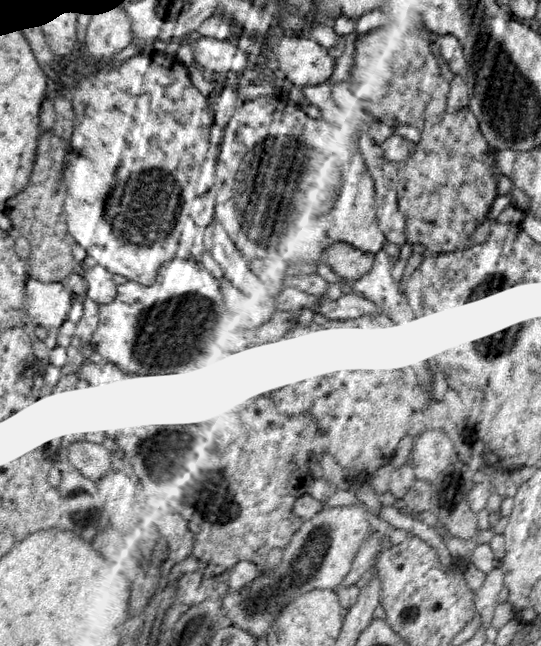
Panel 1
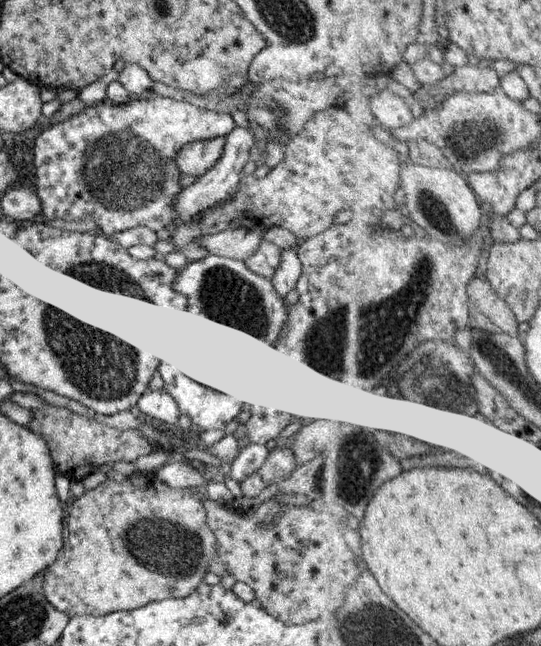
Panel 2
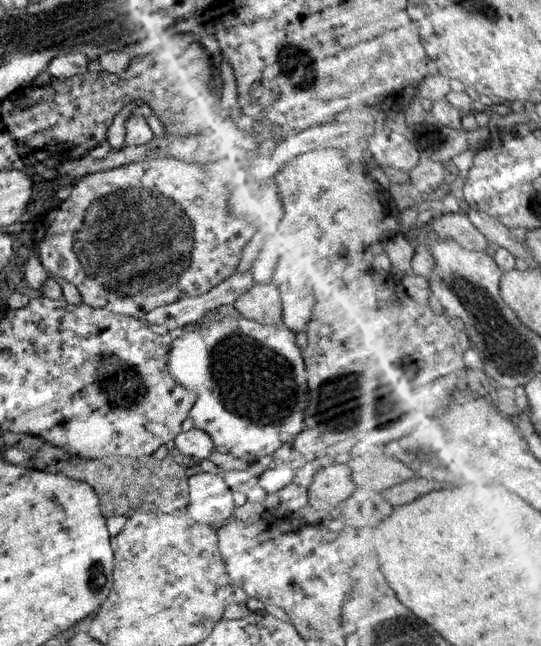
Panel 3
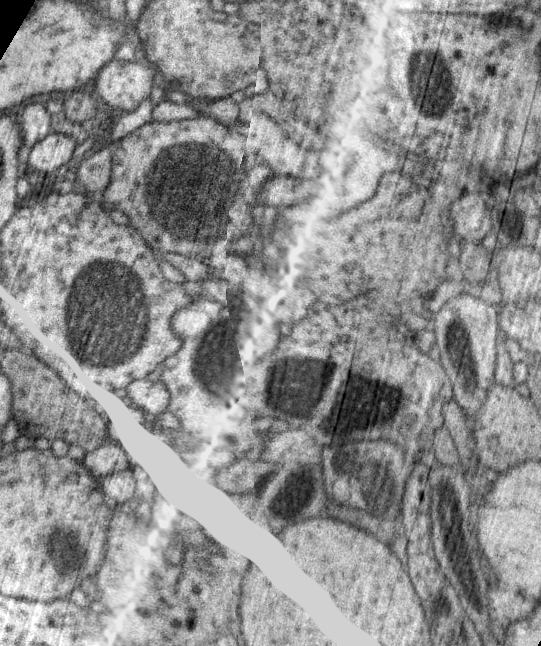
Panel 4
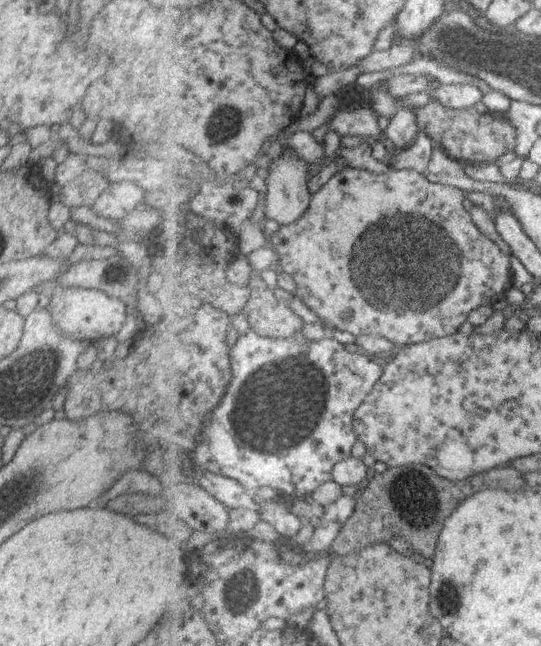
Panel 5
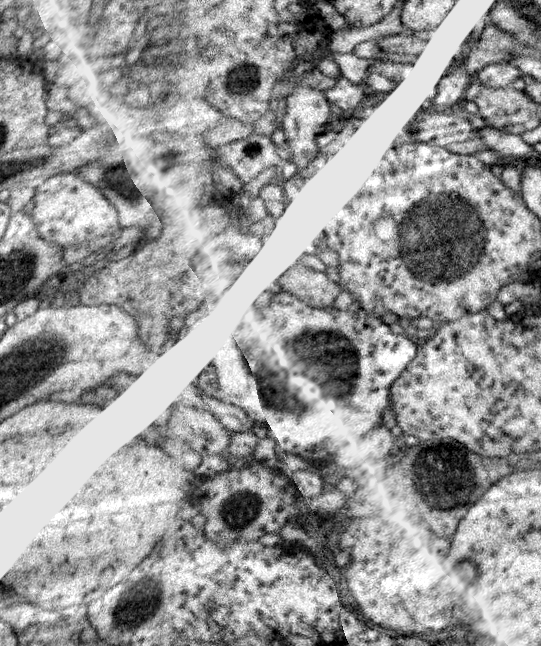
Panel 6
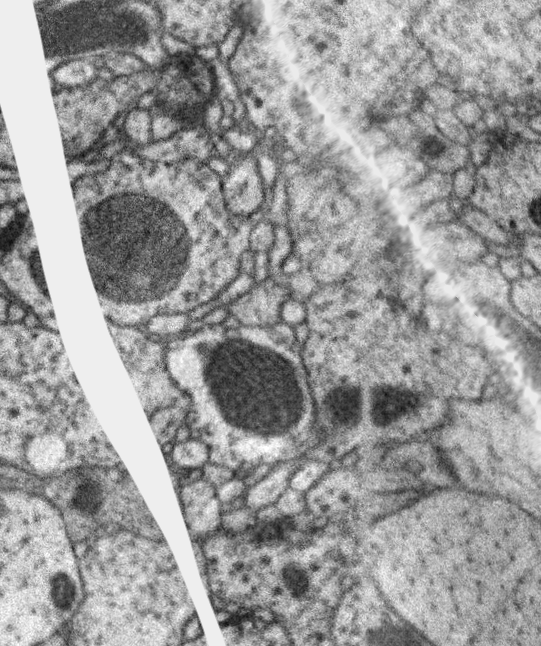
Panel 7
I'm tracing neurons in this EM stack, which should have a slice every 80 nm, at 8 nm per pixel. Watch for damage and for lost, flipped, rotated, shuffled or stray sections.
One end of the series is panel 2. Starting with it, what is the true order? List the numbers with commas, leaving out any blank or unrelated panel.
2, 4, 1, 3, 7, 5, 6

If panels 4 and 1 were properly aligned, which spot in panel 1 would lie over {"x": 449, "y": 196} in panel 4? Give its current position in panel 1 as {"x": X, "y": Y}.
{"x": 433, "y": 423}

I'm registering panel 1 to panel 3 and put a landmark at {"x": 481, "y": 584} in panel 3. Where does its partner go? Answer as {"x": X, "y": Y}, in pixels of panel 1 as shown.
{"x": 29, "y": 631}

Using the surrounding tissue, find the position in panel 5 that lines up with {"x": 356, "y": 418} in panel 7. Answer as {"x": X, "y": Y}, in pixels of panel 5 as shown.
{"x": 182, "y": 437}

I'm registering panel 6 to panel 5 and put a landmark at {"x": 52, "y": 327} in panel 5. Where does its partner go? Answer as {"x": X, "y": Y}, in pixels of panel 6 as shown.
{"x": 39, "y": 221}

